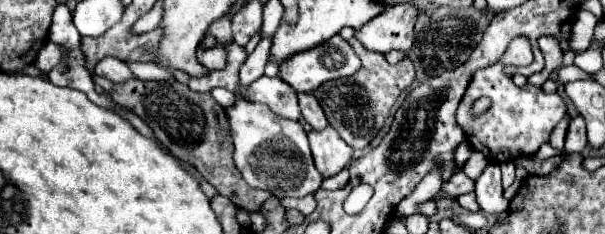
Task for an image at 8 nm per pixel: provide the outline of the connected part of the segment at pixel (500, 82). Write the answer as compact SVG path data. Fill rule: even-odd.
M524 37L514 39L498 65L492 65L490 69L478 71L474 75L474 81L470 89L466 91L466 97L462 99L462 105L458 107L458 123L462 129L466 129L466 139L470 145L486 155L490 163L504 163L514 161L520 157L530 157L538 151L542 143L548 141L552 129L564 119L566 105L558 93L546 95L540 87L526 83L524 87L516 87L512 77L504 73L506 65L530 65L532 63L532 51L530 43L526 43ZM478 97L490 97L492 105L482 115L472 115L472 105Z

